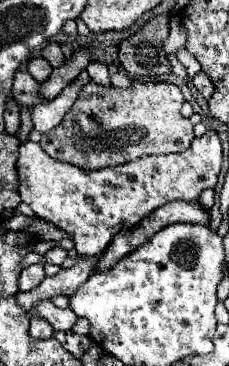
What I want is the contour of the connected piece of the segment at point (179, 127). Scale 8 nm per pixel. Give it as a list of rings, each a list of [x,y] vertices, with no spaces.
[[[88,82],[70,112],[50,132],[42,134],[40,146],[54,160],[70,162],[84,170],[118,166],[150,154],[184,152],[194,140],[192,122],[180,114],[184,96],[170,82],[134,82],[132,88],[106,88]]]

